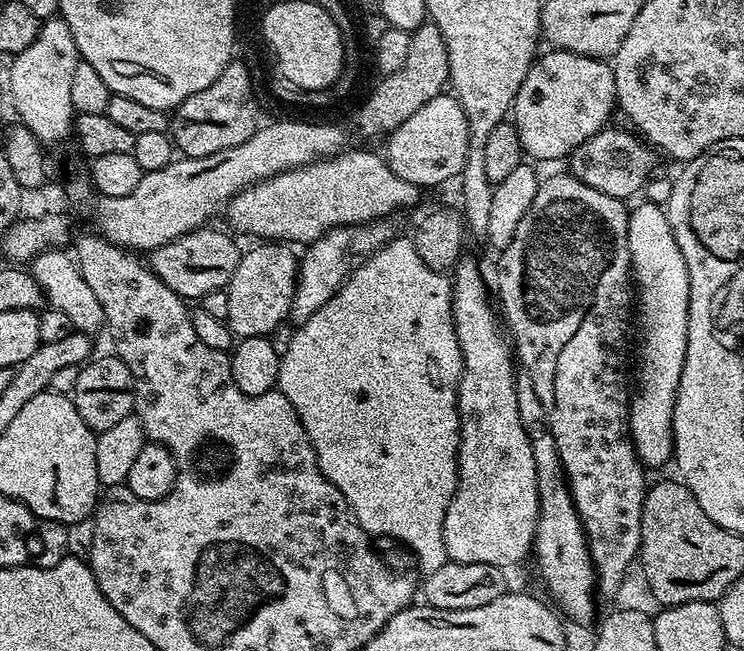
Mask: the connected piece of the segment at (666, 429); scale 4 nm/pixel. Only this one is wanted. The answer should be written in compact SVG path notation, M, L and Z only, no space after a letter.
M640 204L633 207L628 214L628 245L630 246L630 258L632 259L631 275L634 284L640 287L638 292L638 308L640 304L640 392L633 391L628 406L628 432L632 435L632 445L636 447L636 459L644 465L645 469L660 468L664 463L671 461L674 456L672 446L672 419L674 418L674 406L678 386L682 382L682 366L686 366L686 346L688 345L688 319L690 318L690 274L686 270L686 258L682 258L682 250L678 250L678 242L674 238L674 230L668 221L667 211L656 204Z

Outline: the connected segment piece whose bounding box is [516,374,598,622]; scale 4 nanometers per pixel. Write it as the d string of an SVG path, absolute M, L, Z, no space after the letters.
M527 374L517 375L516 393L518 418L522 418L522 426L532 443L534 466L538 474L539 520L536 523L532 551L534 560L536 556L538 574L549 594L562 608L561 613L569 621L588 622L593 618L596 608L594 598L598 581L584 526L572 502L572 492L558 458L558 446L554 446L554 434L548 425L546 410L542 410L542 402L538 402L538 394L534 394L534 382L530 382Z

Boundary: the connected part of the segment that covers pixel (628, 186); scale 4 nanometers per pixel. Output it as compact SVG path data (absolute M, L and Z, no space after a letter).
M604 127L598 134L586 138L582 146L575 148L567 157L567 171L578 178L578 182L586 182L586 186L594 186L594 190L602 190L602 194L627 201L628 196L634 195L651 174L657 153L635 131L623 132L620 128L612 127Z

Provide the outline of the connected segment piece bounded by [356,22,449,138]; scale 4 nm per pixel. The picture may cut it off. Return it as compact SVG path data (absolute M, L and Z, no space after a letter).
M425 22L421 28L412 33L410 42L410 55L400 69L394 74L380 76L377 79L376 89L364 100L360 113L356 116L356 124L364 136L387 137L414 110L422 110L430 98L441 95L449 87L448 82L448 51L446 42L436 24Z

